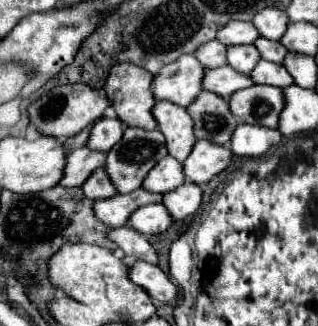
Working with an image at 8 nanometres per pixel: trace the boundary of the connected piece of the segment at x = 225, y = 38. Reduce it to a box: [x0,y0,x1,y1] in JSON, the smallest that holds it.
[217,21,257,45]

